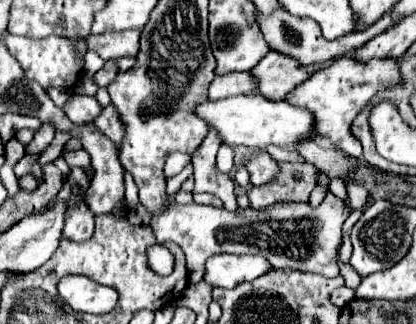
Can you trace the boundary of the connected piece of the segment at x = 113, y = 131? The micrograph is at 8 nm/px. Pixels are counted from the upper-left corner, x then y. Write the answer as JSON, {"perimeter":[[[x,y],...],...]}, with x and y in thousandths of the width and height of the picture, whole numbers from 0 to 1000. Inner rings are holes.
{"perimeter":[[[274,321],[255,327],[245,358],[236,358],[236,370],[226,370],[221,383],[226,395],[236,395],[236,407],[245,407],[255,426],[264,426],[279,451],[279,469],[288,469],[288,451],[293,451],[293,426],[303,414],[303,389],[298,377],[288,370],[288,352],[284,340],[274,333]]]}

